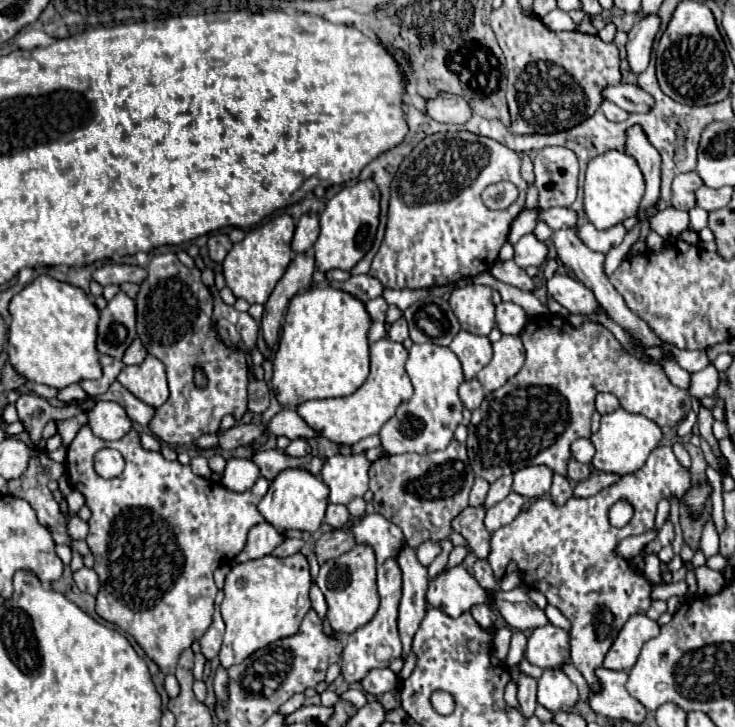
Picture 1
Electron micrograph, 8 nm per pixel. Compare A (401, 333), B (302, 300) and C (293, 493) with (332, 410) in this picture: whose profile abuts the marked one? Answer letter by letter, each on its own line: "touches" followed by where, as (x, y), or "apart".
A: touches (393, 341)
B: touches (350, 393)
C: apart

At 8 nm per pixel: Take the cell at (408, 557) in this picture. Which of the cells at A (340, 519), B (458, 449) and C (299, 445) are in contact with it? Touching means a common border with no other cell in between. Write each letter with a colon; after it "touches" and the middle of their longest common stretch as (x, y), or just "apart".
A: apart
B: touches (410, 547)
C: apart

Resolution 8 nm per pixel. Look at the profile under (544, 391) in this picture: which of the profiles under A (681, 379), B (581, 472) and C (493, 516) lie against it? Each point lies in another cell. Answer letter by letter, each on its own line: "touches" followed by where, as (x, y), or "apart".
A: touches (669, 378)
B: touches (567, 466)
C: apart

